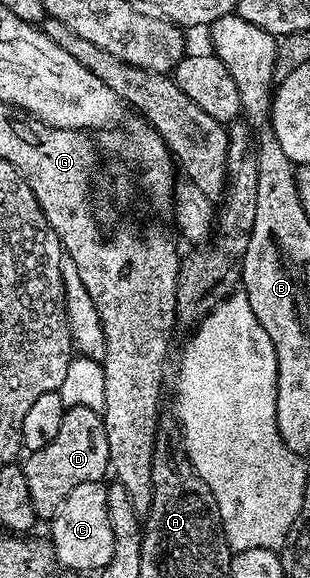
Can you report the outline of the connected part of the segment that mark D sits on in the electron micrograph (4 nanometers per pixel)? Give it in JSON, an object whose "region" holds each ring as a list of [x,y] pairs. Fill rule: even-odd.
{"region":[[[73,405],[68,407],[61,418],[61,430],[57,430],[53,442],[49,446],[41,446],[41,450],[30,453],[22,461],[23,473],[26,481],[29,482],[29,498],[33,498],[33,508],[36,517],[40,521],[49,522],[59,512],[59,507],[81,486],[81,482],[100,482],[103,475],[108,475],[111,459],[109,458],[109,441],[105,438],[105,426],[102,415],[98,411],[90,409],[85,405]]]}

